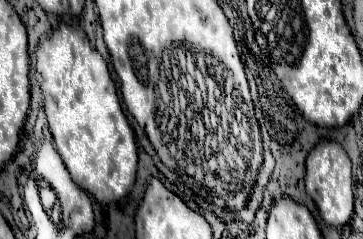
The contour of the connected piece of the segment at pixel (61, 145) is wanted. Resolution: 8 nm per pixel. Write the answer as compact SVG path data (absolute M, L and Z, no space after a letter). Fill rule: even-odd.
M60 22L50 38L44 36L40 40L36 70L54 146L72 180L102 204L128 196L136 180L138 164L134 132L124 116L108 64L100 52L92 48L78 22Z

